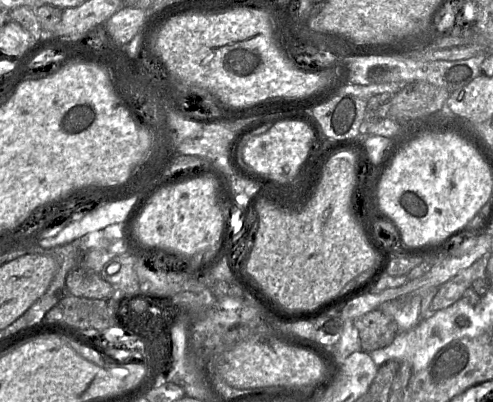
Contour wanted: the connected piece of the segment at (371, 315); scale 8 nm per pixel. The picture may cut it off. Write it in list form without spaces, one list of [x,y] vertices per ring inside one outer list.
[[[380,309],[372,310],[353,322],[359,332],[361,350],[367,353],[388,346],[399,333],[393,317]]]

